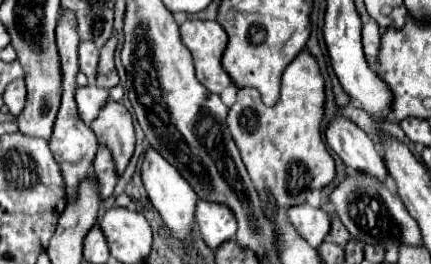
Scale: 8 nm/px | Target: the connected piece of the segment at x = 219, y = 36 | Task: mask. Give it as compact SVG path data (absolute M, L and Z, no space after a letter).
M185 20L179 28L181 42L189 48L197 80L213 94L221 94L233 80L221 66L223 50L227 46L227 32L219 22Z

